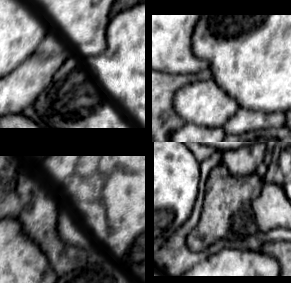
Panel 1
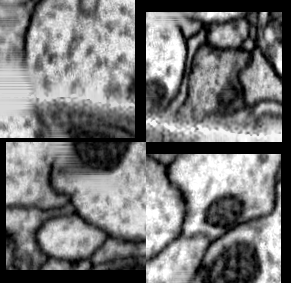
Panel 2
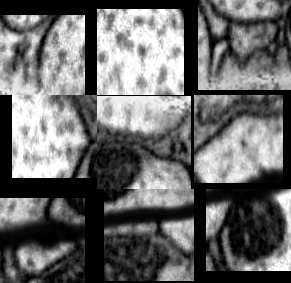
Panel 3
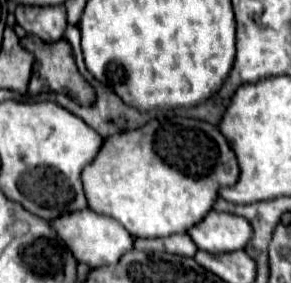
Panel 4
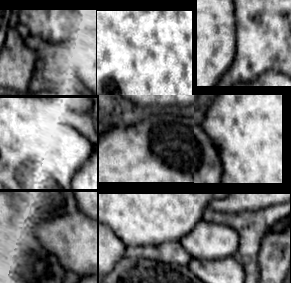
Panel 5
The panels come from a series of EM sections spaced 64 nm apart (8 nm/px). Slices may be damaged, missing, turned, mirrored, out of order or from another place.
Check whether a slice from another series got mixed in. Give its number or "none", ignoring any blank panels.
none

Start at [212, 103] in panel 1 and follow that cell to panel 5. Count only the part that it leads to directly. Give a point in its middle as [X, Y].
[210, 241]

